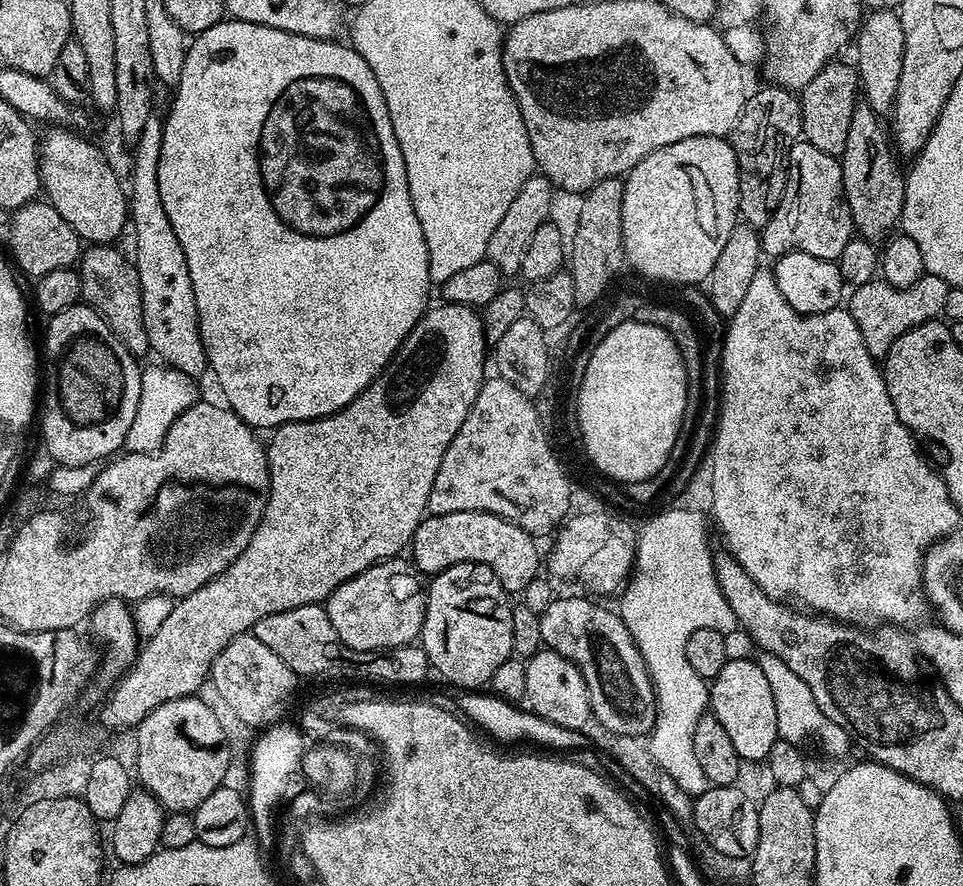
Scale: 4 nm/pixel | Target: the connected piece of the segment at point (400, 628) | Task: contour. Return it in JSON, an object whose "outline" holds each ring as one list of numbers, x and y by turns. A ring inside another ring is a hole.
{"outline":[[393,558,342,582,326,601,330,626,334,626,337,641,356,652,377,654,411,645,424,625,424,607,428,601,425,581,420,579,421,573,407,559]]}

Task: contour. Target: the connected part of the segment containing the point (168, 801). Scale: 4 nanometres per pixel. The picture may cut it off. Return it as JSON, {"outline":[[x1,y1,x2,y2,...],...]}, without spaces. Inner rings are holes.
{"outline":[[183,696,182,698,174,698,173,701,162,702,162,706,158,706,154,710,150,710,150,714,146,714,146,718,142,718,142,722,136,725,134,729,136,735,136,768,134,764,134,772,142,783,143,791,151,794,157,802,168,812,195,812,197,806,204,801,210,794,214,794,214,790,222,787,225,777,226,768,229,759,229,747,224,741,222,726,219,725,218,718,213,710,206,706,205,702,200,700,199,696]]}

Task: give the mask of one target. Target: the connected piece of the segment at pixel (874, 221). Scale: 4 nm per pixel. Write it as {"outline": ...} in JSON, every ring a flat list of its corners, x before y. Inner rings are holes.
{"outline":[[860,102,853,107,846,146,839,156,844,200,852,215,855,231,865,240,884,242,897,231,904,205,905,173,896,165,889,133,880,125,881,117,872,107]]}

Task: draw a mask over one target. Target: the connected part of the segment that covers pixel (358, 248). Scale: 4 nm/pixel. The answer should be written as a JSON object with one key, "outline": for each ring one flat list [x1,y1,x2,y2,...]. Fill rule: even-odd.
{"outline":[[225,18,221,20,220,23,207,28,205,32,199,33,199,35,197,35,193,40,187,45,185,66,182,68,181,80,174,88,176,97,172,100,172,109,169,110,168,116,166,115,166,119,163,121,164,133,162,134,161,157,158,158,157,178,159,193,162,196,162,205,165,206,166,215,170,218,170,226,174,228,174,232,178,236,178,242,182,244,182,251,186,256,186,266,189,267,190,283,194,290,194,302,197,304,197,322,199,324,200,338,202,343,204,343,207,367,210,369,211,374,213,372,213,374,216,375,216,380,220,383,220,392,224,395,224,397,222,397,223,403,227,405,227,407,231,408,233,412,237,412,237,414,239,414,239,416,241,416,242,419,245,420,245,422,247,422,247,424,249,424,249,426,251,426,254,430,261,430,260,428,275,430,279,428,281,424,293,424,299,420,317,420,323,416,329,416,338,410,342,410,350,402,354,402,354,398,356,396,361,396,361,394,364,393,364,391,370,386,370,382,374,382,376,375,382,372,384,367,391,362,393,354,396,353,398,346,406,338,406,334,410,334,410,330,414,330,414,326,423,318,425,311,430,304,430,301,428,301,428,287,433,287,434,284,430,278,426,238,422,234,422,226,418,222,418,214,414,214,414,206,412,204,368,204,366,212,360,216,360,220,368,220,368,228,360,228,360,236,344,236,344,244,304,244,304,236,288,236,288,218,296,220,296,222,298,222,298,224,302,224,302,226,308,226,308,206,306,206,304,202,308,202,308,204,310,204,310,208,312,208,312,210,316,210,316,208,314,208,314,204,312,204,312,200,310,200,310,198,308,198,308,194,306,194,308,162,310,162,310,168,312,168,314,164,320,164,320,160,322,160,324,152,328,154,328,146,322,146,322,144,320,144,320,142,322,142,322,138,316,138,316,130,312,132,312,128,308,128,308,126,312,126,312,124,322,124,322,126,324,126,326,122,330,122,330,126,332,126,332,124,336,124,336,126,346,124,346,128,352,132,352,128,354,128,354,126,352,126,352,122,358,122,358,130,360,130,360,124,390,124,390,122,360,122,360,120,356,120,356,118,358,118,356,113,361,110,361,108,364,110,377,109,379,104,384,103,382,90,378,86,378,78,374,78,374,70,370,70,370,66,366,66,366,62,362,57,360,57,360,55,358,55,358,53,356,53,355,48,349,46,347,43,344,43,345,45,336,44,337,41,335,39,319,40,318,38,310,38,309,36,290,34,286,30,278,30,277,28,262,26,261,24,255,24,254,22,246,22,245,20],[264,76,266,76,266,78,270,78,270,92,272,92,272,96,274,96,274,98,282,96,282,98,294,98,294,100,306,100,306,102,304,102,304,104,300,102,300,104,294,104,294,106,288,106,288,108,282,108,282,106,280,106,278,110,274,108,274,104,266,104,266,102,264,102],[352,86,365,88,364,101,362,104,361,102,358,102,358,96],[272,112,280,112,280,118,284,118,282,114,286,112,286,118,288,118,286,122,288,122,288,124,292,124,292,128,286,128,286,134,284,134,282,138,270,138,270,136,272,136,272,126,274,126,274,124,272,124,272,122,268,124,268,120,270,120,270,114,272,114],[274,150,276,150,276,152,278,152,278,150,282,150,282,152,290,152,290,154,288,154,290,162,288,162,286,166,288,166,288,168,290,168,290,172,294,172,294,174,286,174,286,176,290,176,290,180,286,178,286,184,284,184,284,180,280,180,280,182,278,182,278,180,274,180,274,176,284,178,284,174,274,174,274,166,276,166,276,172,284,172,280,164,274,164],[274,184,280,184,280,186,282,186,282,188,278,188,278,190,282,190,282,192,284,192,284,194,282,194,282,198,286,200,286,202,284,202,284,208,274,208]]}

